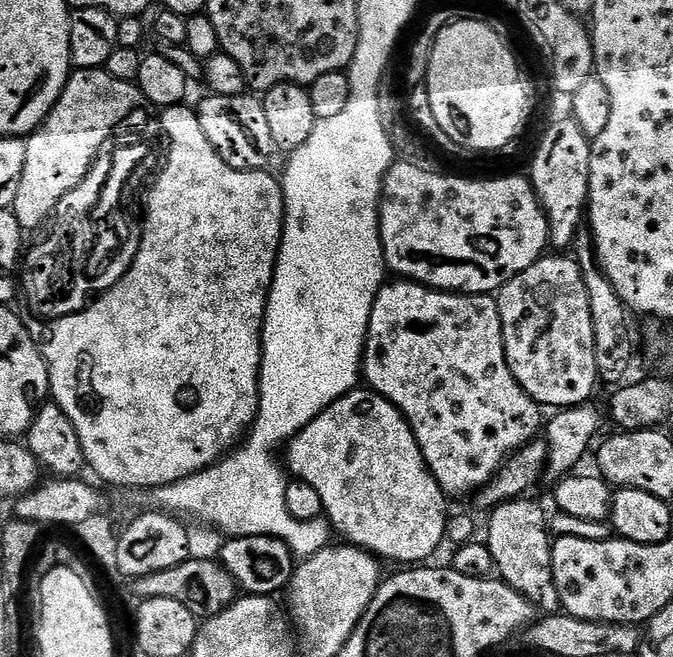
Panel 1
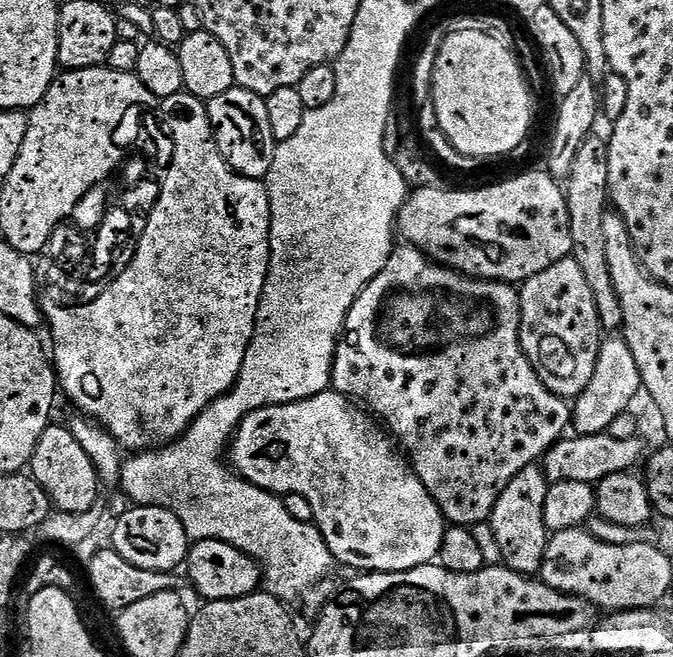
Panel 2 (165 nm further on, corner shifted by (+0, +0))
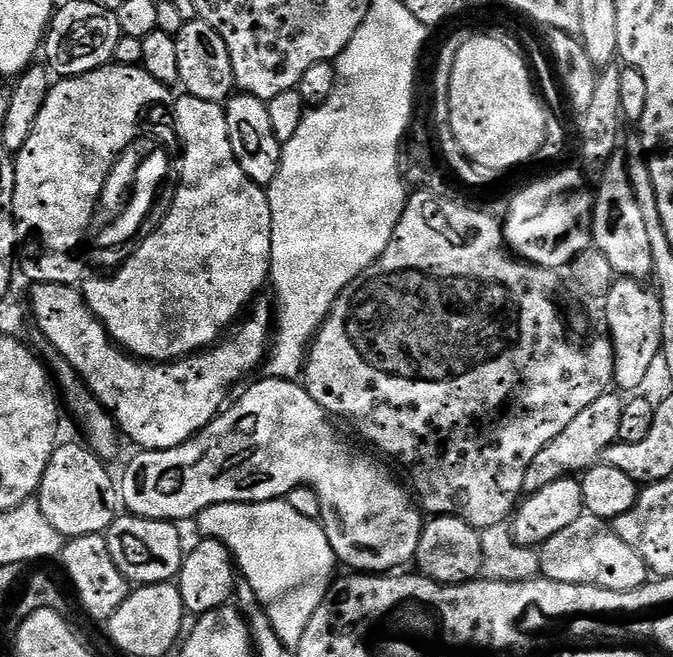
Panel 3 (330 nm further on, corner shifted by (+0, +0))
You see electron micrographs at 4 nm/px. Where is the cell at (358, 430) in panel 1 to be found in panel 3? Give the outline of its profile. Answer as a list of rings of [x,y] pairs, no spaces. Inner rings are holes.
[[[263,378],[257,384],[252,384],[240,397],[237,398],[236,404],[229,403],[227,407],[221,411],[219,416],[215,416],[205,428],[196,436],[190,437],[186,442],[182,442],[178,446],[174,446],[170,450],[154,450],[153,452],[137,451],[136,457],[129,462],[124,468],[124,473],[118,476],[118,500],[121,505],[124,504],[129,513],[133,516],[141,516],[142,518],[150,518],[151,520],[170,520],[173,522],[181,522],[180,520],[191,521],[200,515],[202,510],[206,510],[211,504],[253,504],[254,502],[266,502],[267,500],[279,500],[287,498],[290,490],[295,488],[309,488],[314,490],[314,494],[318,498],[318,506],[320,507],[320,525],[324,528],[326,538],[330,542],[330,546],[334,550],[337,561],[341,565],[349,564],[349,569],[355,570],[360,574],[388,574],[393,570],[400,570],[403,564],[411,565],[416,558],[418,550],[418,542],[422,538],[422,530],[424,529],[426,520],[422,515],[421,509],[418,507],[417,501],[410,495],[409,489],[399,484],[392,477],[392,472],[384,464],[379,464],[375,460],[375,455],[367,456],[364,452],[359,452],[356,448],[351,448],[342,437],[336,433],[336,428],[331,424],[329,413],[324,411],[322,406],[318,406],[318,402],[314,402],[314,398],[310,398],[310,394],[304,389],[303,383],[296,380],[274,380],[271,378]]]

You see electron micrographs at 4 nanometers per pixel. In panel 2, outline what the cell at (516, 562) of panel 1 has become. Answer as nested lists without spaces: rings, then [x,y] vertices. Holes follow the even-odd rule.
[[[531,464],[514,477],[502,492],[490,517],[503,567],[522,576],[535,577],[543,569],[550,533],[546,526],[544,507],[549,482],[543,467]]]

